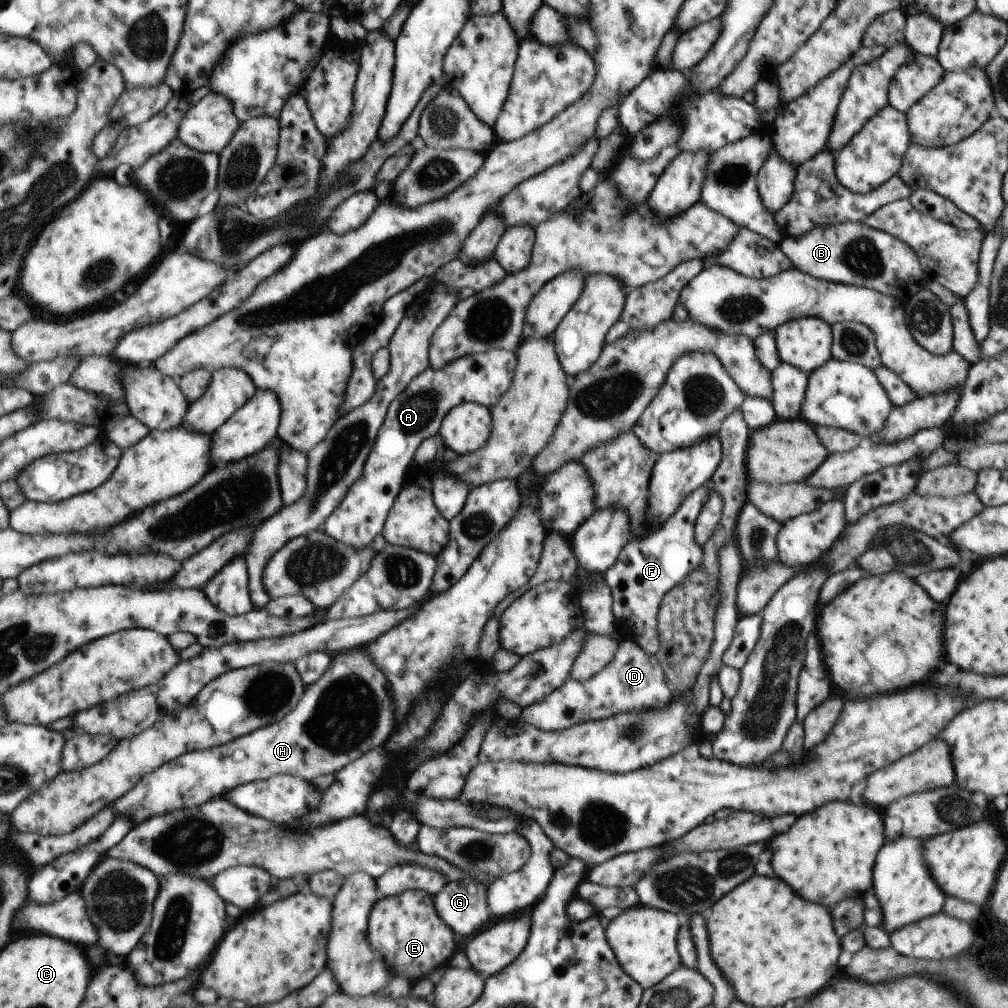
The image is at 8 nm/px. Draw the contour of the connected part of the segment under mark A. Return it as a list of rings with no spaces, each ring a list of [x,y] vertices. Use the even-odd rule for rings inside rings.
[[[492,349],[476,356],[462,356],[440,370],[428,367],[418,374],[388,407],[388,414],[362,468],[362,476],[348,488],[342,502],[324,520],[322,530],[354,550],[377,543],[420,443],[439,433],[442,420],[458,404],[473,402],[489,409],[498,404],[512,384],[516,360],[515,351]]]

